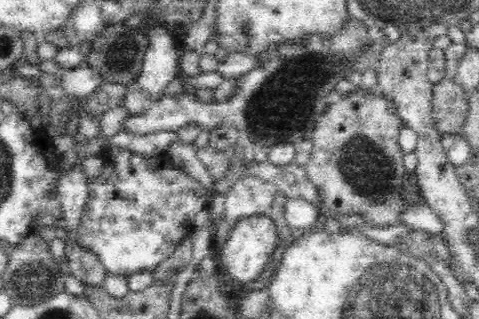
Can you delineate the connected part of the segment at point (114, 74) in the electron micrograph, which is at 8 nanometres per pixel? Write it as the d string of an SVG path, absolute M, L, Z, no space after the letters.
M127 19L109 22L94 35L93 39L90 39L83 65L100 71L111 83L127 86L136 75L139 75L139 66L142 64L147 45L148 35L139 28L130 26Z

